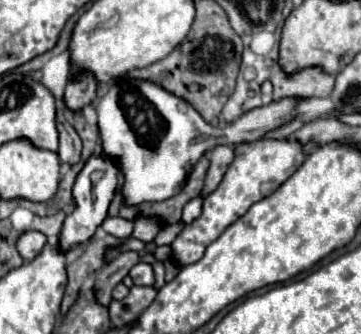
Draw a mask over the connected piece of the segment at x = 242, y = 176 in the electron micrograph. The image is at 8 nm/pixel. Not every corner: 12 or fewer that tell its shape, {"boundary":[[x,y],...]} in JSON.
{"boundary":[[295,139],[235,145],[203,213],[171,243],[195,263],[305,161]]}

